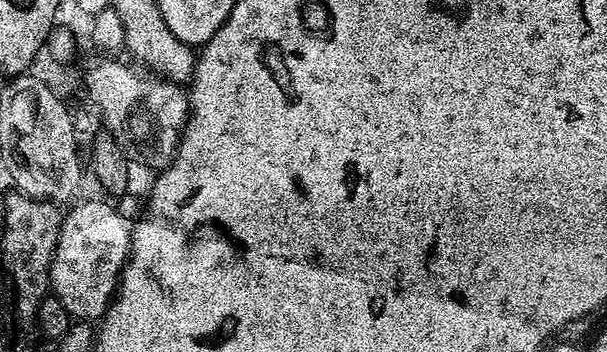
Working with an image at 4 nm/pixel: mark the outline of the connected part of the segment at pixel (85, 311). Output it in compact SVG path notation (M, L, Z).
M99 198L84 199L81 203L73 202L68 207L73 206L61 218L58 245L52 254L52 268L48 274L51 294L58 301L62 301L69 316L76 321L99 321L104 318L115 296L124 265L132 253L133 224L126 217L122 217L107 198Z

